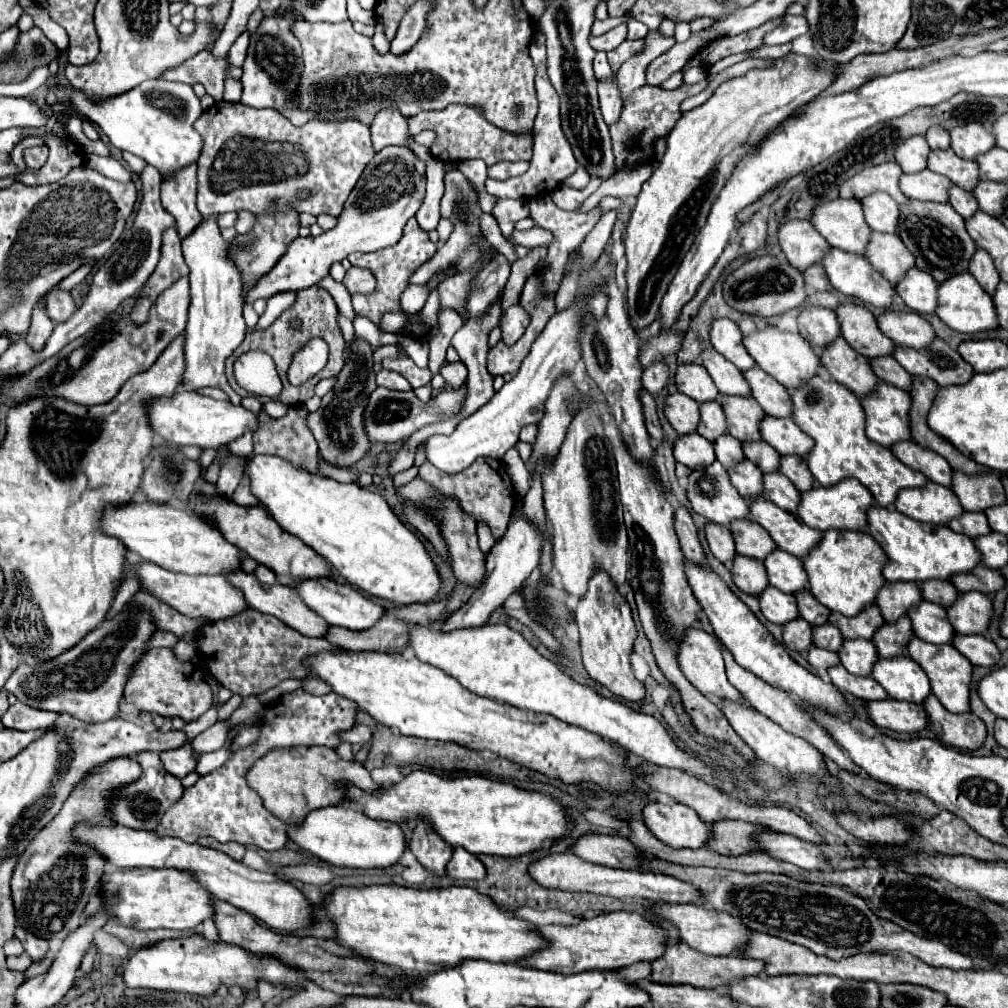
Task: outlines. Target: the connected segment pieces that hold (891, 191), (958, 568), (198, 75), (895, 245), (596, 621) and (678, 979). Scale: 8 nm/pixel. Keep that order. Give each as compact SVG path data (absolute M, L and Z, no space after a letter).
M887 162L887 164L871 166L871 168L865 168L863 172L855 174L853 178L849 178L839 188L839 194L843 198L863 200L867 194L887 192L899 204L907 204L909 198L899 190L899 174L903 174L903 170L901 170L901 166L897 162Z
M871 506L867 512L869 534L885 550L889 564L883 570L887 582L925 582L925 580L951 580L955 574L967 574L983 564L983 556L971 538L953 532L949 526L923 524L893 510Z
M201 51L191 56L187 62L175 66L175 70L167 70L167 74L161 76L161 80L177 80L185 84L201 82L209 96L213 96L215 102L223 100L223 68L225 60L213 60L211 52Z
M873 232L865 256L871 266L875 266L875 270L881 272L891 284L899 282L899 278L915 266L915 258L911 258L911 252L903 246L903 240L897 234Z
M595 570L591 582L587 586L587 594L579 598L575 620L581 634L581 652L583 664L593 680L607 686L615 696L625 700L641 700L645 696L643 684L633 676L629 666L629 654L633 650L633 642L637 636L629 602L617 590L615 582L603 574L603 570Z
M681 942L667 946L663 956L651 962L651 980L659 984L691 984L697 988L717 988L717 986L727 986L735 978L757 976L757 974L763 974L763 962L759 960L747 960L743 956L709 956L691 950Z

